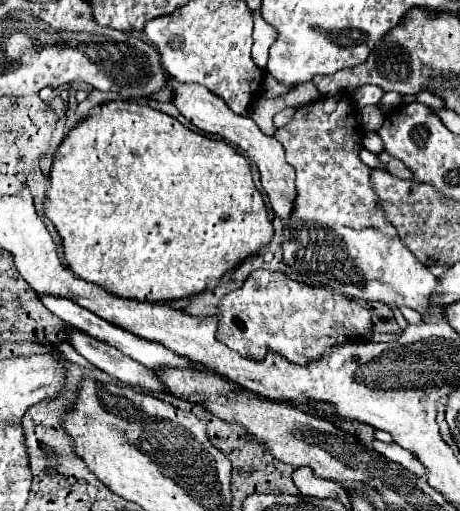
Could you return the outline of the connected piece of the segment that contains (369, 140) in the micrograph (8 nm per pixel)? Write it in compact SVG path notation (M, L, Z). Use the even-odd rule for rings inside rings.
M364 131L364 133L362 133L362 147L368 149L368 151L372 151L372 153L384 151L384 147L382 147L382 143L380 143L380 137L378 137L376 133L370 133L370 131Z

